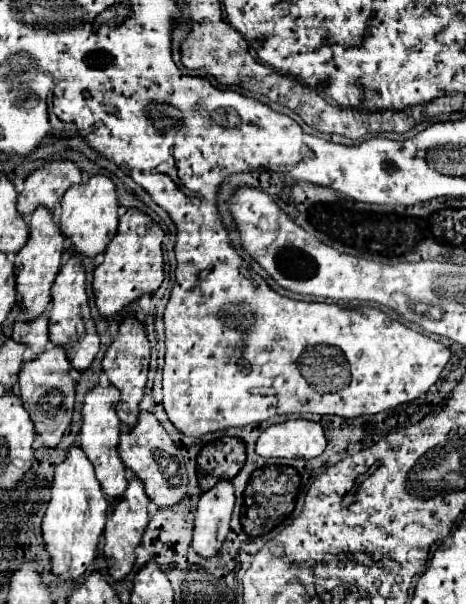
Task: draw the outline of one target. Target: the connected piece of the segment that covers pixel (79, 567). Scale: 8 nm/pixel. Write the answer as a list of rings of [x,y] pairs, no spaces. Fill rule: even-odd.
[[[71,448],[67,460],[55,468],[51,500],[43,516],[43,544],[49,552],[51,572],[61,580],[77,580],[97,556],[97,546],[107,520],[107,498],[95,478],[93,464],[81,448]]]

